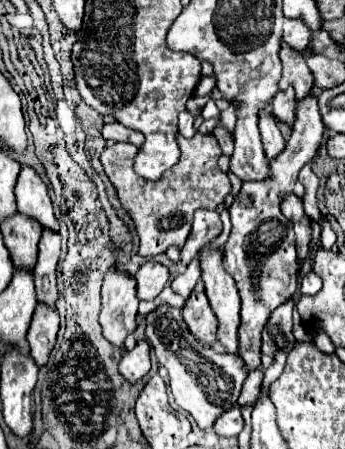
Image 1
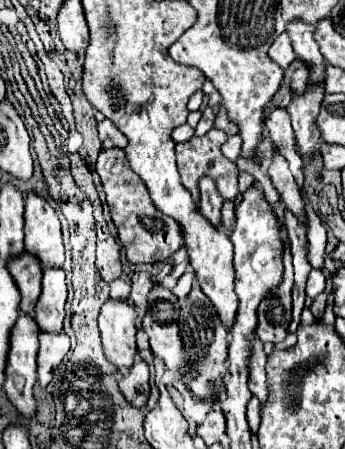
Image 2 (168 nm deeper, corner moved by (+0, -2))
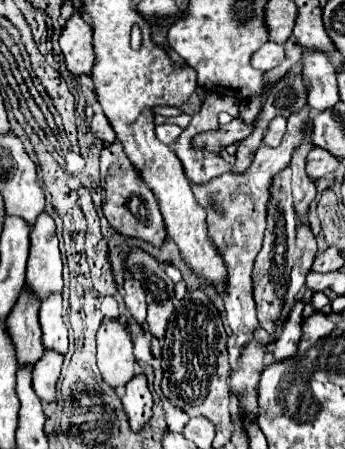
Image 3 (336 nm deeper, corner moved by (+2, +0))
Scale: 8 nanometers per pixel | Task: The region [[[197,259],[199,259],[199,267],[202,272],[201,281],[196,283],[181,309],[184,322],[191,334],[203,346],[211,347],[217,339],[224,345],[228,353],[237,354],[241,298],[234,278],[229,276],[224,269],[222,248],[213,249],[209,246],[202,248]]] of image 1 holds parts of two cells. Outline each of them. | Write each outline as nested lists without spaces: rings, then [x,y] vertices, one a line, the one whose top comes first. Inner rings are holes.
[[[202,248],[199,255],[199,267],[201,269],[201,282],[205,287],[207,300],[216,316],[219,326],[217,328],[217,340],[224,345],[228,353],[237,354],[238,351],[238,328],[241,319],[241,298],[235,280],[224,269],[222,248]]]
[[[203,282],[196,283],[185,302],[181,312],[188,330],[203,346],[211,347],[217,339],[219,322],[207,300]]]

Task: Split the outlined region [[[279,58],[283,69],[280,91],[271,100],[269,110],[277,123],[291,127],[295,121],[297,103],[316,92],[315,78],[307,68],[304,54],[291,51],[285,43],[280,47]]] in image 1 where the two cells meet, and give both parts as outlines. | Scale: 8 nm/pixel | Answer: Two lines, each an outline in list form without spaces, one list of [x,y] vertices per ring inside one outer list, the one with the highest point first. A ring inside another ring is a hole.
[[[282,43],[279,50],[279,58],[282,64],[282,76],[279,88],[286,91],[289,87],[295,91],[296,103],[301,103],[316,92],[315,78],[307,68],[303,53],[291,51],[289,47]]]
[[[289,87],[286,91],[280,89],[278,95],[271,100],[269,110],[277,123],[291,127],[295,121],[296,108],[295,91]]]

